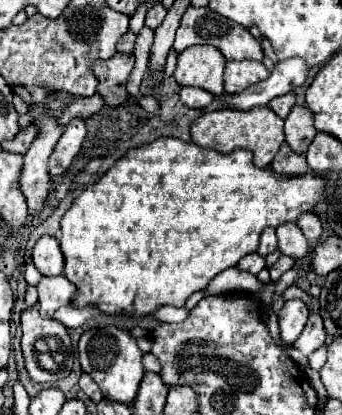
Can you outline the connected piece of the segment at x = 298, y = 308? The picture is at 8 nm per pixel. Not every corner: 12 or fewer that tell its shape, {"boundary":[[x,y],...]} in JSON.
{"boundary":[[287,300],[279,314],[281,338],[293,344],[303,332],[309,308]]}

